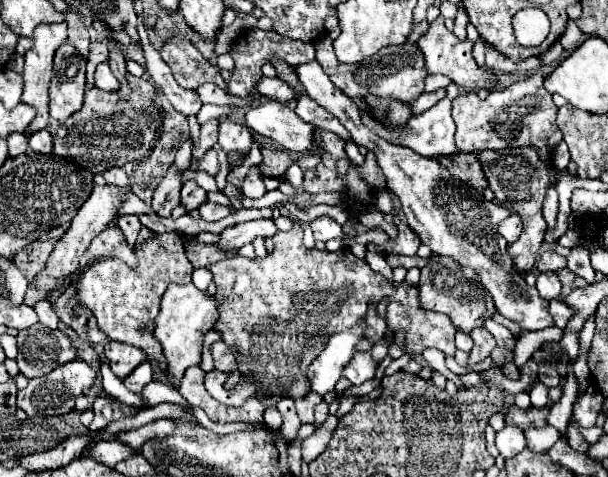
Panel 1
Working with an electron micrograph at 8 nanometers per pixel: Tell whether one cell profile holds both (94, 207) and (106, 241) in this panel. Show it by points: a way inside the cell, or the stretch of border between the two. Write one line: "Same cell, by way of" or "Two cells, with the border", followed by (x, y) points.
Two cells, with the border (82, 266), (81, 258), (88, 250), (92, 239), (109, 227)

